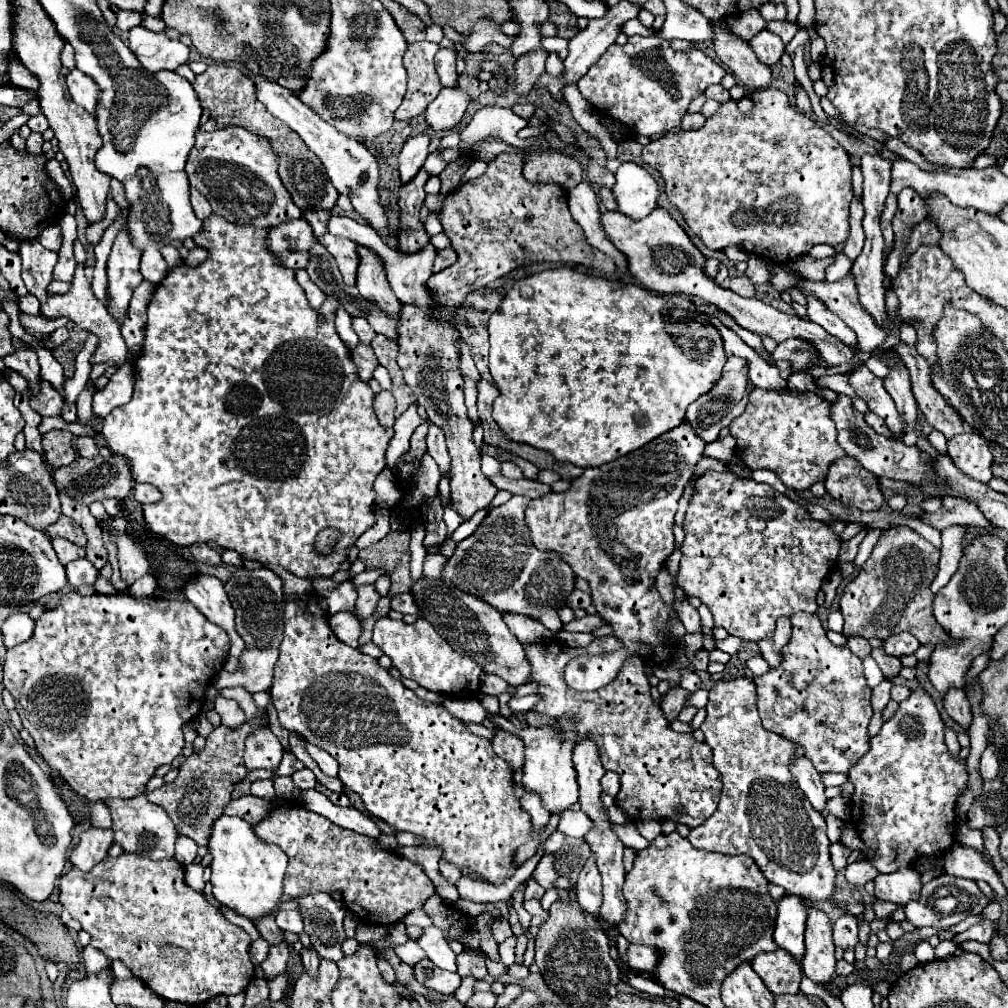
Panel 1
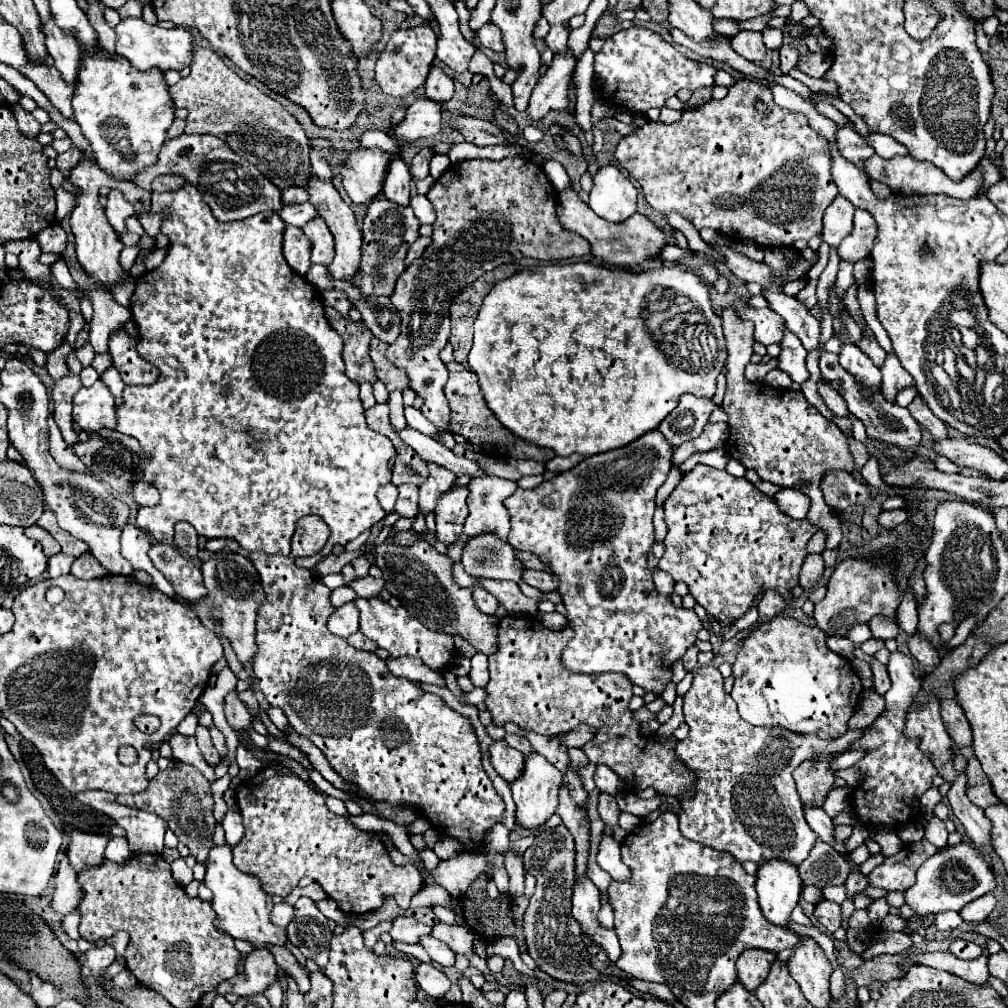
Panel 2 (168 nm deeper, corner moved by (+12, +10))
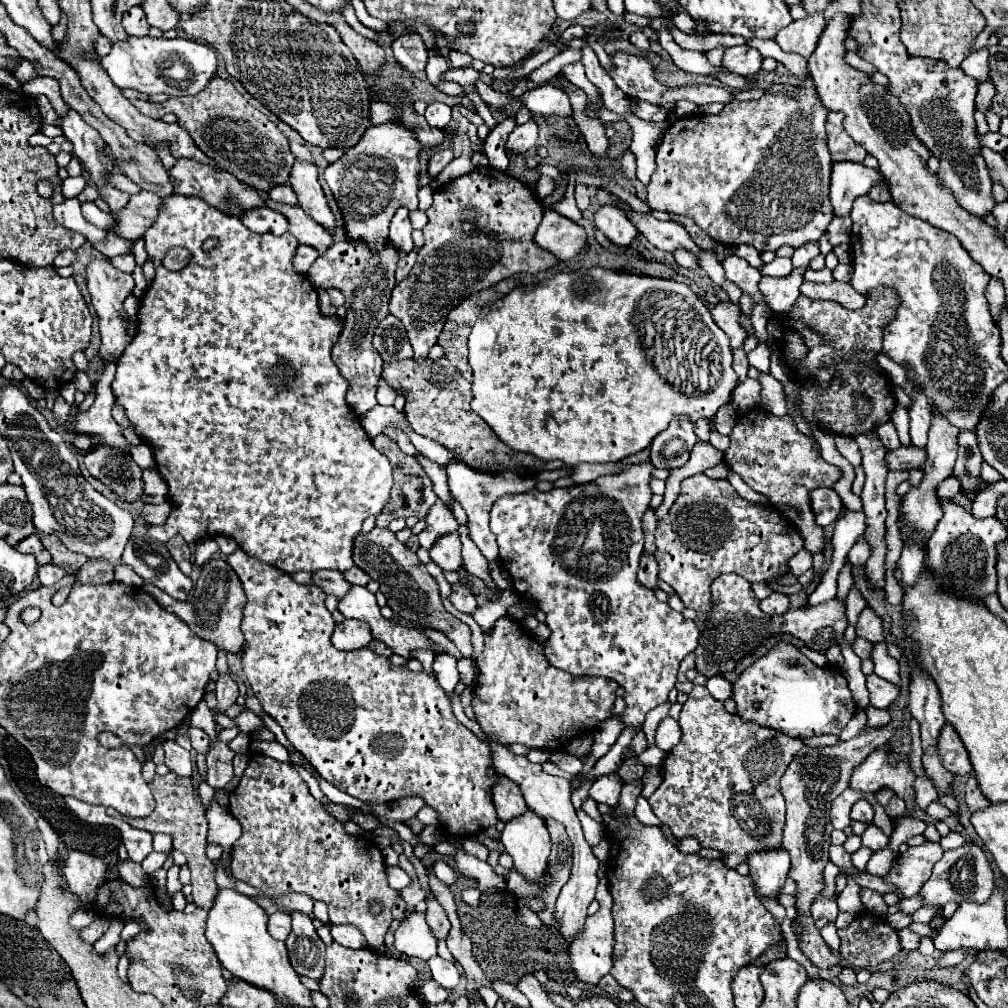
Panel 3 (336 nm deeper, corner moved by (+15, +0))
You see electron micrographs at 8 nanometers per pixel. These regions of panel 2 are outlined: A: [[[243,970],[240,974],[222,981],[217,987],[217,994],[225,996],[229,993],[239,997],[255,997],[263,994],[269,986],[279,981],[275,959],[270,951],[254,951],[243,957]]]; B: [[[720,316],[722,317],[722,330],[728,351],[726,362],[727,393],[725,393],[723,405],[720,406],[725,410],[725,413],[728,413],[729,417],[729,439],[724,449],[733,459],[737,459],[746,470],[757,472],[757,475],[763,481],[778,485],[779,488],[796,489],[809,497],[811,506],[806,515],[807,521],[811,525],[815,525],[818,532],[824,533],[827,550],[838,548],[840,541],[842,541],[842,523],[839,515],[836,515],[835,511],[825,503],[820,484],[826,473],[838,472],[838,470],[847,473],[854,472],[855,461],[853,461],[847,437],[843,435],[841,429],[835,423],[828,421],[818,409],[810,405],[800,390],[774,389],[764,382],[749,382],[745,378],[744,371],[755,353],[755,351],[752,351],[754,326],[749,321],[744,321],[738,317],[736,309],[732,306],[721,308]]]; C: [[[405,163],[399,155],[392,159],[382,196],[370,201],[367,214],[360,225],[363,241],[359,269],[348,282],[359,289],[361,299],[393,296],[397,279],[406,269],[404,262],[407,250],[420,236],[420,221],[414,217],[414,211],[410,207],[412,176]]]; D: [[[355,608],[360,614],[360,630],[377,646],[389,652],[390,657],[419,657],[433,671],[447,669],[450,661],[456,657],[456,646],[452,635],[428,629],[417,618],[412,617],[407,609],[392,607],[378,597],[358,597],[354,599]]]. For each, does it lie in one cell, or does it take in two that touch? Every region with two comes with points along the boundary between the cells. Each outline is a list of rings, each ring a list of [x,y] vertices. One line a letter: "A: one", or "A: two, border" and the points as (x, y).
A: one
B: one
C: two, border (382, 196), (397, 204), (409, 206)
D: one

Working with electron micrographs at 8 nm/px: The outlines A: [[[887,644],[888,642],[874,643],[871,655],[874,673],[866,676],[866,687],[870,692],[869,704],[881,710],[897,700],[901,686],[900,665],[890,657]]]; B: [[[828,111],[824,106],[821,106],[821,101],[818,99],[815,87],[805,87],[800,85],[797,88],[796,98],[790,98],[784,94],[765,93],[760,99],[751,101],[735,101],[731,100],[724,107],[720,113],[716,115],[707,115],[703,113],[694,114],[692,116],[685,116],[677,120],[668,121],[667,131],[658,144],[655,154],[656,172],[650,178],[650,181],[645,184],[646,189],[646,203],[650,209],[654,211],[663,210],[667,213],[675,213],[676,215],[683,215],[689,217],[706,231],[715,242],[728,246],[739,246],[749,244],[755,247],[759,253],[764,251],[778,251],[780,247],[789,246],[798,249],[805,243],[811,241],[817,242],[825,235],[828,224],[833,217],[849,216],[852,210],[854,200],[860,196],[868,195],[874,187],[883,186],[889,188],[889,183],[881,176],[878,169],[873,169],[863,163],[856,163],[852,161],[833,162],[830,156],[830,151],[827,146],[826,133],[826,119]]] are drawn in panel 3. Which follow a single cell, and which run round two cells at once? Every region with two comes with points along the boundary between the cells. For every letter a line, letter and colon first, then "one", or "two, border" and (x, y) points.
A: two, border (874, 674), (889, 680), (899, 688)
B: two, border (832, 161), (828, 195), (832, 212), (835, 215)

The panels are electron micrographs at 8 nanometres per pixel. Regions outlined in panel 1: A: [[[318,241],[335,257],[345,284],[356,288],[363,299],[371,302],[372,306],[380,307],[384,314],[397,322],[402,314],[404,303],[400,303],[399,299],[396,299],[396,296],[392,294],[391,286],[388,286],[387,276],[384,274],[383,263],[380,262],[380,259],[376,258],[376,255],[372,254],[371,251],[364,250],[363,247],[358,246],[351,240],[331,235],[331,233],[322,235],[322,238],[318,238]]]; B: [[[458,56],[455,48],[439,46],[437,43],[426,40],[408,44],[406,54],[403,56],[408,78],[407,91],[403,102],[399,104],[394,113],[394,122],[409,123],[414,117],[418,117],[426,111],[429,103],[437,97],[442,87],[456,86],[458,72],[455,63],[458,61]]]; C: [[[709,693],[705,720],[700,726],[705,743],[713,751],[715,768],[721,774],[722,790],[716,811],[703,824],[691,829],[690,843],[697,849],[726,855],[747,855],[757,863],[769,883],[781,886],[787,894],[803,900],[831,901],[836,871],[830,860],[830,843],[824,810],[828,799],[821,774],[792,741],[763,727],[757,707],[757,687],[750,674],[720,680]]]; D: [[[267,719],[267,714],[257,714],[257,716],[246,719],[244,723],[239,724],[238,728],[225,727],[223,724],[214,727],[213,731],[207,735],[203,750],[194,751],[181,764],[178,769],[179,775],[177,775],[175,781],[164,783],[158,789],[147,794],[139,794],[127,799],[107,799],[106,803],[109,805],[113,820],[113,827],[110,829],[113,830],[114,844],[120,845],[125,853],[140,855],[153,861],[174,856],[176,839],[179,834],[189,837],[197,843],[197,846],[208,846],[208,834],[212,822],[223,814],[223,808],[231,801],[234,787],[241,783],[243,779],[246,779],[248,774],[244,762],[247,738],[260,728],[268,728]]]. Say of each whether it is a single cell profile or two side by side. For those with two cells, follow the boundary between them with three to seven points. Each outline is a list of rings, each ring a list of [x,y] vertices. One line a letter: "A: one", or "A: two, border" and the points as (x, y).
A: two, border (358, 246), (359, 261), (355, 281), (356, 287)
B: two, border (440, 46), (433, 60), (442, 86)
C: two, border (799, 749), (790, 758), (788, 769), (795, 783), (810, 804), (823, 814)
D: two, border (146, 794), (152, 802), (159, 805), (166, 812), (179, 833)

